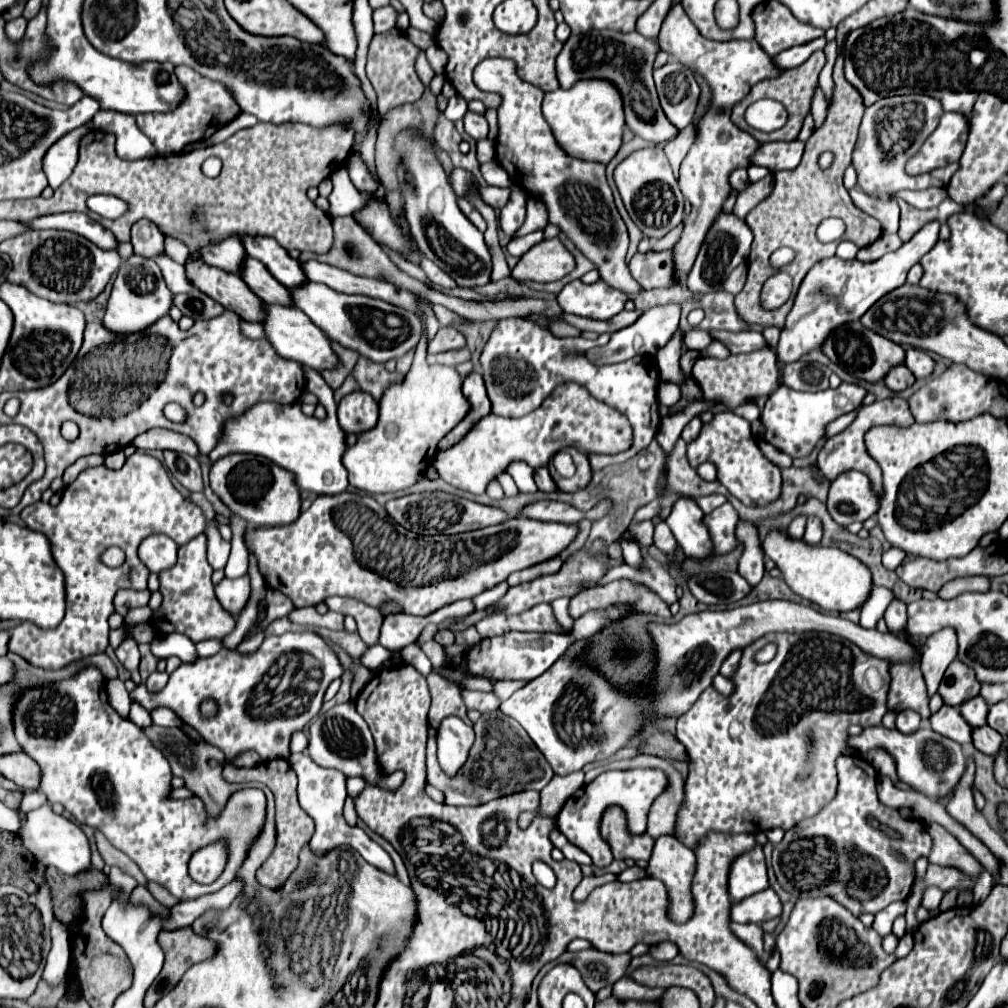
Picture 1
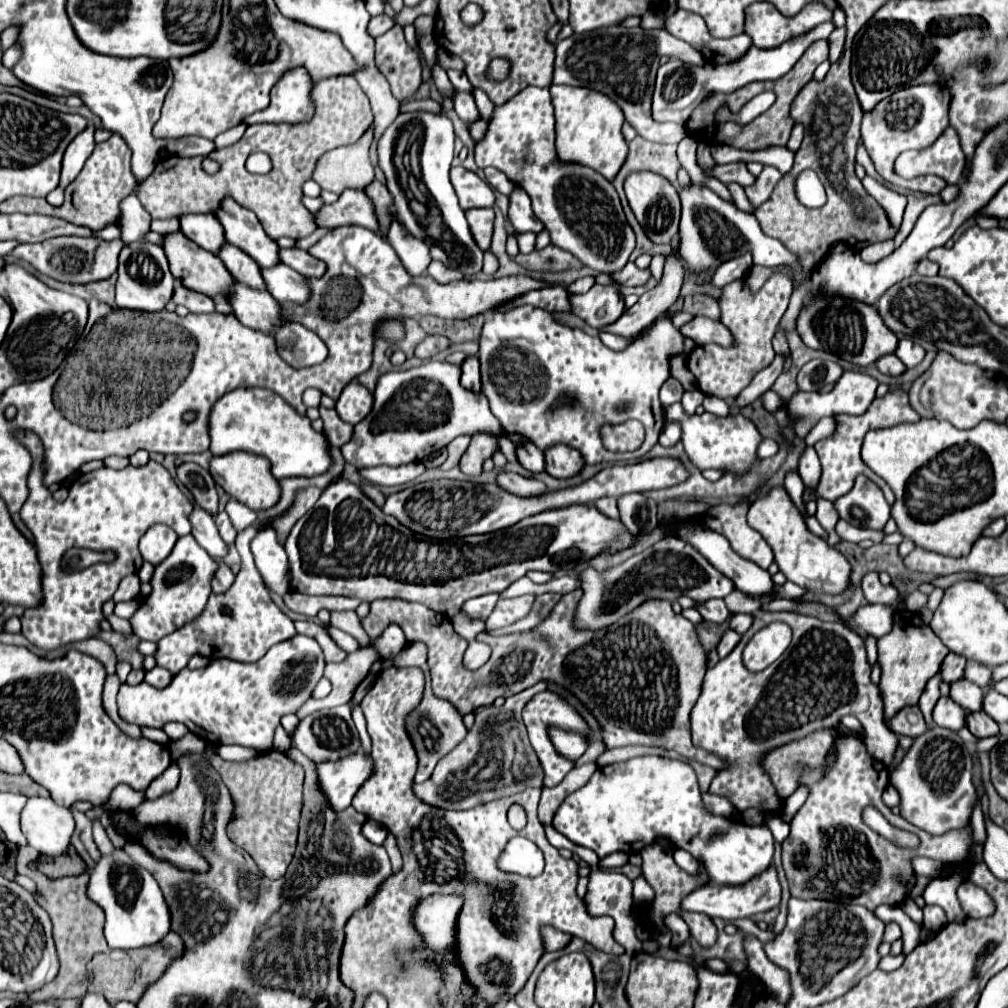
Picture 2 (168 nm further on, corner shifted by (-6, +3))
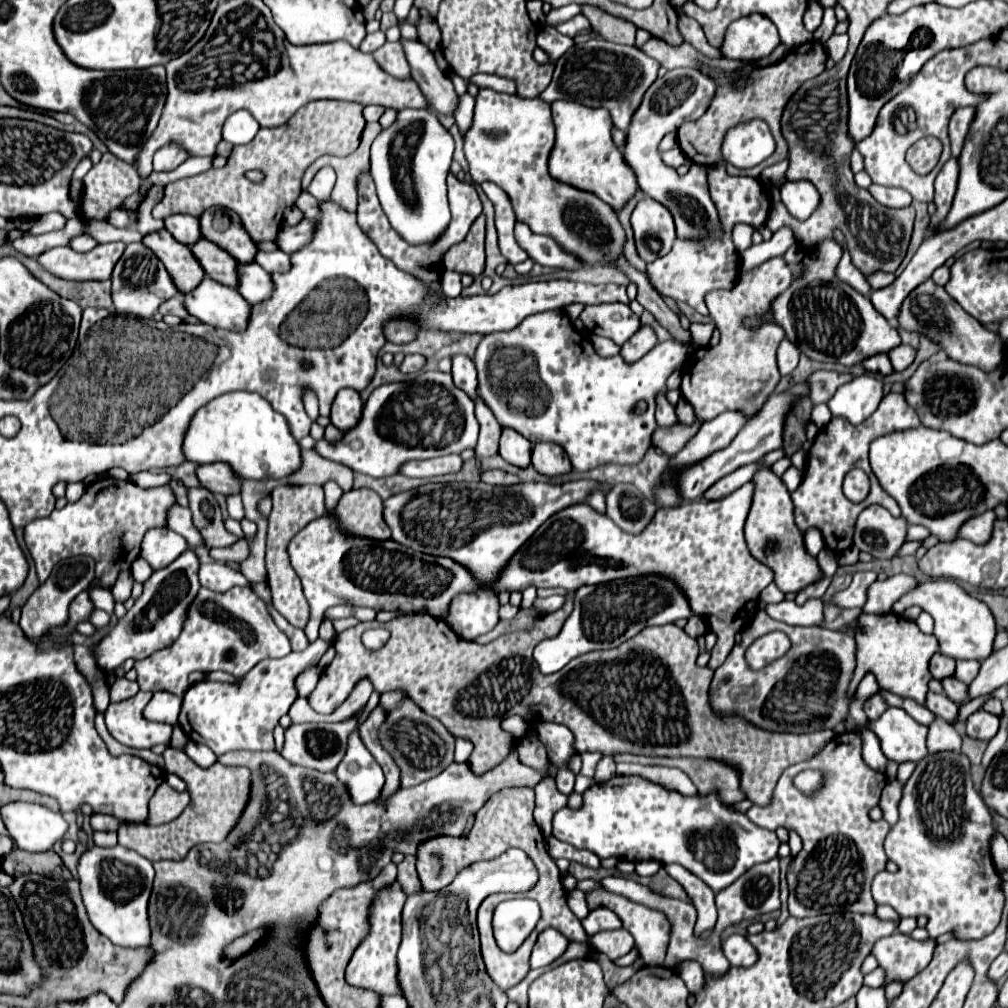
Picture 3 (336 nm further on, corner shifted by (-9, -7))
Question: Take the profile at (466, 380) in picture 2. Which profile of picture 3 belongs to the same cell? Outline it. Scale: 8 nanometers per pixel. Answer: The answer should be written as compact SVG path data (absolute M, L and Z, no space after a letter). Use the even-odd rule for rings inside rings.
M457 354L451 358L453 366L451 366L451 376L453 382L457 384L457 388L461 388L463 392L467 392L467 396L475 398L475 390L477 390L477 372L475 372L475 364L469 356Z

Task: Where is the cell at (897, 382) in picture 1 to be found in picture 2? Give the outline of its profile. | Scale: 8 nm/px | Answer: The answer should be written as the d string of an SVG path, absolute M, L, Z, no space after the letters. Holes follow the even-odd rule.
M888 354L888 356L880 358L876 362L876 366L882 374L888 374L888 376L900 376L906 372L906 366L902 366L902 360L896 354Z

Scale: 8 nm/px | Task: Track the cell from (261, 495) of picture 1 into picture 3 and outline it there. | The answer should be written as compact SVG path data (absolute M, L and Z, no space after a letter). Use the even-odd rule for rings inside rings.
M217 462L217 464L197 466L195 476L199 478L201 486L209 488L209 492L213 494L219 492L223 496L229 496L229 494L241 492L241 478L237 478L227 464Z

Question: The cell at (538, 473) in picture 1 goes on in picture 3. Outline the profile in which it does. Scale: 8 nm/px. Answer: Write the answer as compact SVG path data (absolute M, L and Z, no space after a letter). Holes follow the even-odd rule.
M503 428L499 438L499 454L509 464L527 468L531 464L531 442L525 440L519 432L513 432L511 428Z

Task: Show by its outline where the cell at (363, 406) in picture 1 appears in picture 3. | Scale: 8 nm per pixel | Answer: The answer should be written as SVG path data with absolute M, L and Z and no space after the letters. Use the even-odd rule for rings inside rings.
M345 388L341 392L337 392L333 406L331 406L331 422L333 426L337 426L341 432L351 430L353 426L357 426L359 418L363 412L363 402L357 394L357 390Z

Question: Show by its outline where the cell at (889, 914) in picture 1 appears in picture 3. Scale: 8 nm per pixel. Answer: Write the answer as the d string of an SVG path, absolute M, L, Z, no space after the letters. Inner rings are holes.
M901 932L877 940L871 954L877 958L879 968L885 970L883 986L895 980L899 980L901 984L911 980L931 962L933 948L935 948L935 940L931 940L931 944L929 940L917 942Z

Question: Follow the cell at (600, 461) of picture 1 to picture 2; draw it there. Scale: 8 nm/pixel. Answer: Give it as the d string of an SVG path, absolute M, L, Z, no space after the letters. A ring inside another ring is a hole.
M518 306L518 308L510 310L510 312L494 312L494 314L484 322L482 336L480 336L480 352L478 352L480 366L482 366L482 394L488 398L490 408L492 408L492 414L500 420L500 424L504 426L504 430L518 432L518 434L526 434L526 436L528 436L528 438L530 438L542 452L548 450L550 446L566 444L566 446L572 446L572 448L580 450L580 454L582 454L582 458L586 460L586 464L638 460L638 458L642 458L642 456L644 456L644 454L658 442L658 436L660 436L660 432L662 432L662 428L664 428L664 424L666 424L666 414L664 414L664 408L662 408L662 404L660 404L658 390L660 390L660 386L666 382L666 378L670 376L670 370L668 370L668 358L670 358L672 354L682 352L682 350L684 350L684 348L682 348L682 334L680 334L680 332L672 326L672 322L668 322L668 320L658 320L658 322L654 324L654 330L650 330L646 338L636 340L632 346L628 346L628 348L622 350L622 352L614 352L614 350L610 350L608 346L604 346L600 338L594 338L594 336L590 338L590 336L584 334L582 330L572 330L572 328L568 328L568 326L562 326L562 324L554 322L552 316L550 316L550 312L546 312L546 310L542 310L542 308L534 308L534 306ZM560 392L574 396L574 398L576 398L576 404L574 404L574 406L564 406L564 408L560 408L560 410L552 410L552 406L554 406L556 398L560 396ZM630 418L640 420L640 422L644 424L644 430L646 430L646 440L644 440L644 444L642 444L638 450L634 450L634 452L624 452L624 454L612 454L610 450L604 450L602 440L600 440L600 436L598 436L600 426L606 424L606 422L608 422L608 424L612 424L612 422L626 422L626 420L630 420Z

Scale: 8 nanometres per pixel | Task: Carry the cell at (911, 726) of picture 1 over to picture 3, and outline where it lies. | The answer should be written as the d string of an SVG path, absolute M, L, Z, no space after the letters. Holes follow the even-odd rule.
M887 708L881 718L867 720L865 724L881 742L881 750L887 760L897 764L903 762L919 762L927 756L927 726L915 722L901 708Z

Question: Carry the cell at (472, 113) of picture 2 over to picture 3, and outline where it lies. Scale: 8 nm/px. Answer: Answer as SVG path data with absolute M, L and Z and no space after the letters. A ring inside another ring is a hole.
M399 38L399 42L411 66L411 78L419 84L431 108L443 114L453 114L457 106L457 94L451 80L445 76L445 72L439 70L433 52L421 40Z

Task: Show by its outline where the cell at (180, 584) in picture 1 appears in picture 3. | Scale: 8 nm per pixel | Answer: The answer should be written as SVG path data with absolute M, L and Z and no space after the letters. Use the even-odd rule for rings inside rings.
M185 550L173 564L169 564L169 568L161 568L151 574L151 578L143 584L143 594L135 600L133 608L117 620L117 624L97 646L91 648L93 656L97 658L97 666L103 672L113 672L129 658L141 660L145 656L151 656L153 652L167 648L173 644L173 640L177 640L185 622L187 606L193 602L199 590L197 570L199 558L191 550Z

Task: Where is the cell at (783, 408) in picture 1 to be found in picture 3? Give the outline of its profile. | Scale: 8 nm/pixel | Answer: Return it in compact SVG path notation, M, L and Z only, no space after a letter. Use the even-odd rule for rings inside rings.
M857 376L853 382L843 384L829 400L833 416L845 416L851 424L869 418L883 398L883 382L875 376Z

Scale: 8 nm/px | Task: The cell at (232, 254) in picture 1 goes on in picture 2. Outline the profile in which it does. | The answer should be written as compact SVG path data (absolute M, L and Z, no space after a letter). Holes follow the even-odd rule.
M188 214L180 218L180 230L186 238L196 242L200 248L218 254L226 244L222 224L212 214Z

